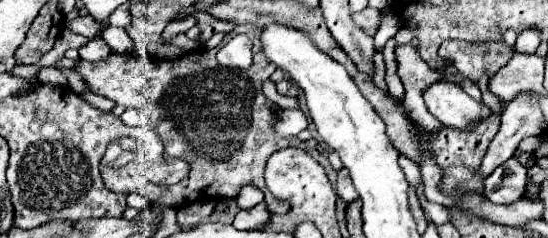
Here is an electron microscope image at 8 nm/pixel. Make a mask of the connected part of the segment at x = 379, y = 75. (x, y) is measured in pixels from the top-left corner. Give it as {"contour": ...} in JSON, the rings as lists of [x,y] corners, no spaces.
{"contour":[[[376,51],[374,54],[374,65],[375,65],[375,75],[373,76],[373,79],[375,81],[375,84],[380,88],[383,89],[383,91],[388,92],[388,88],[386,85],[386,82],[384,80],[385,78],[385,63],[383,59],[382,52]]]}

